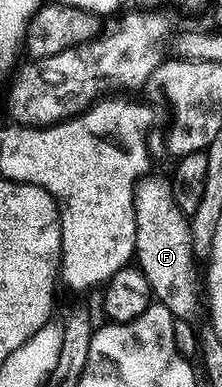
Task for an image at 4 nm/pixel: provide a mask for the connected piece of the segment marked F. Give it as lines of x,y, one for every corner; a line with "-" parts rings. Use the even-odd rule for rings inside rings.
146,175
137,181
134,195
136,264
149,281
154,300
165,305
172,316
196,322
201,303
203,281
197,273
197,256
192,243
190,218
173,197
172,185
166,177

